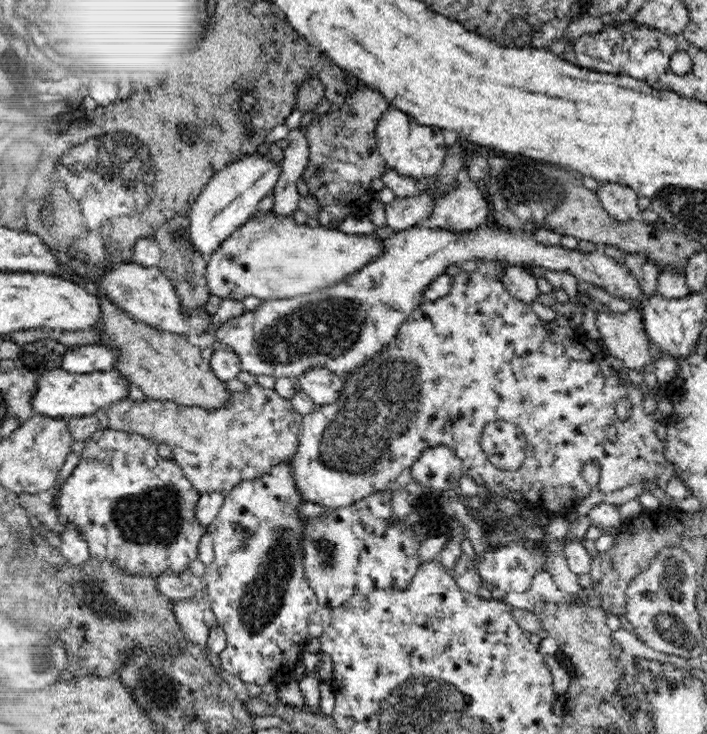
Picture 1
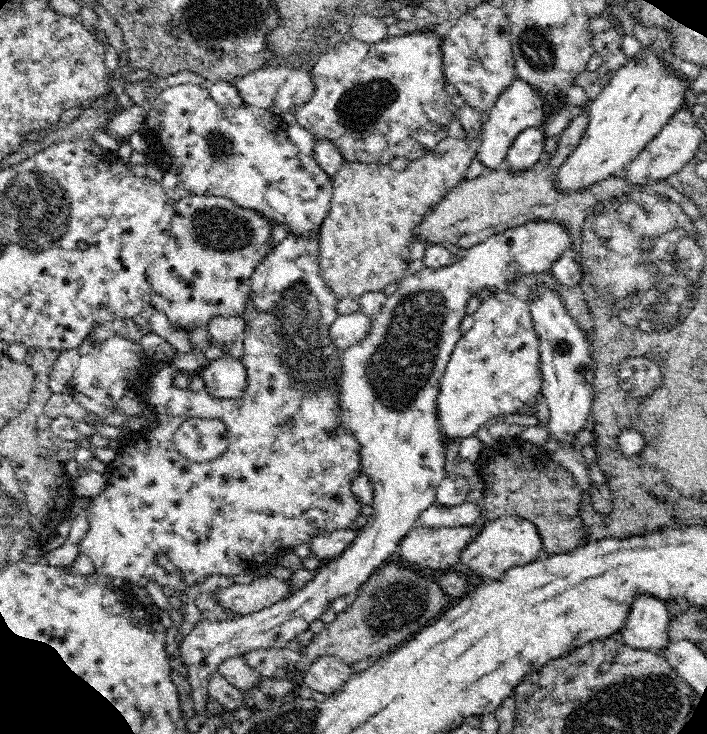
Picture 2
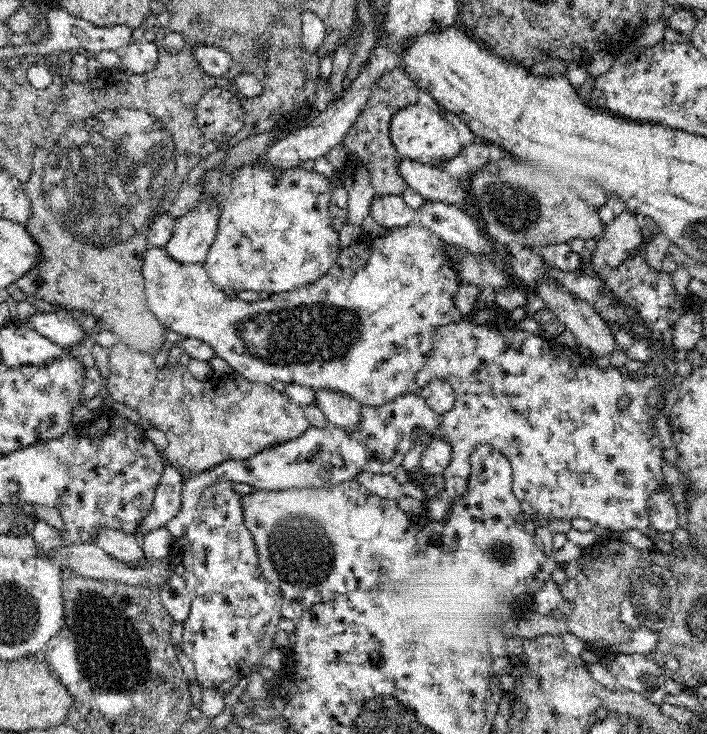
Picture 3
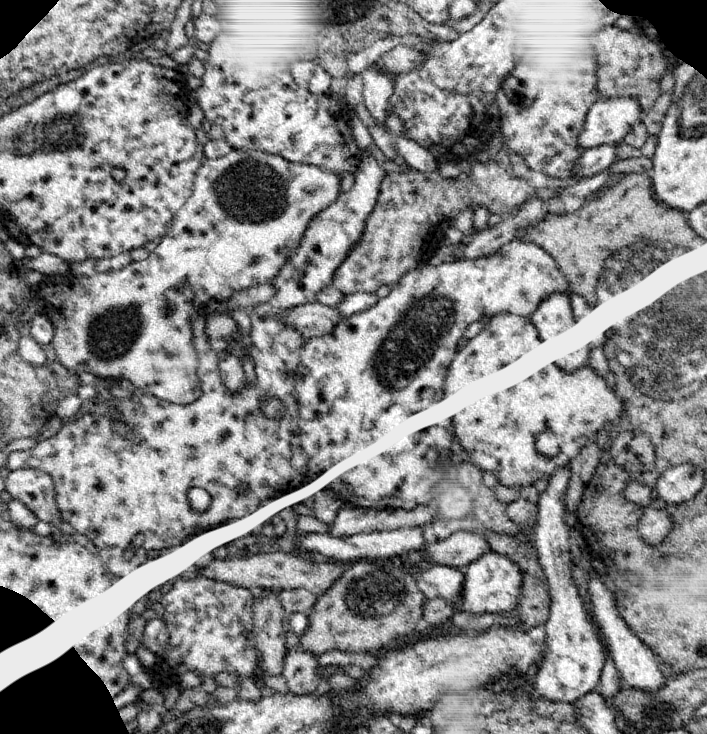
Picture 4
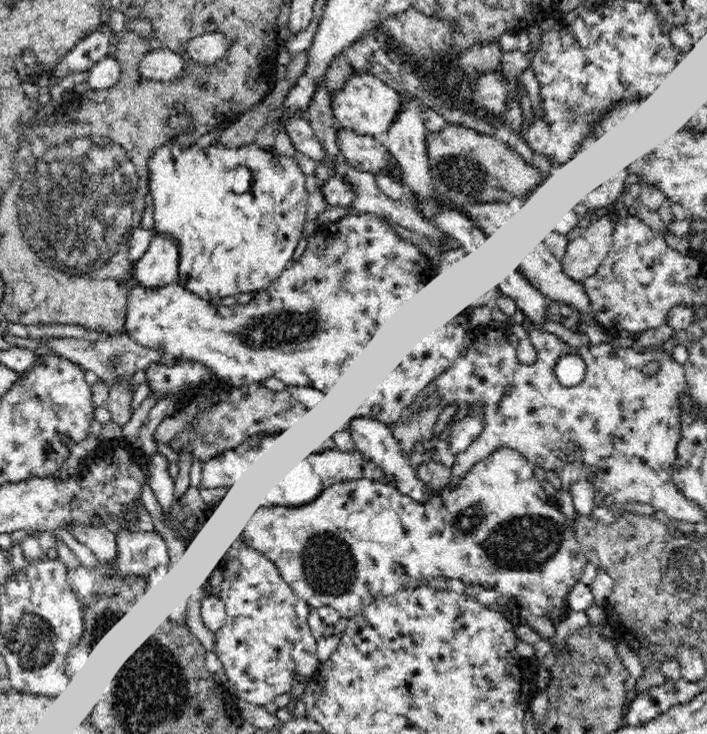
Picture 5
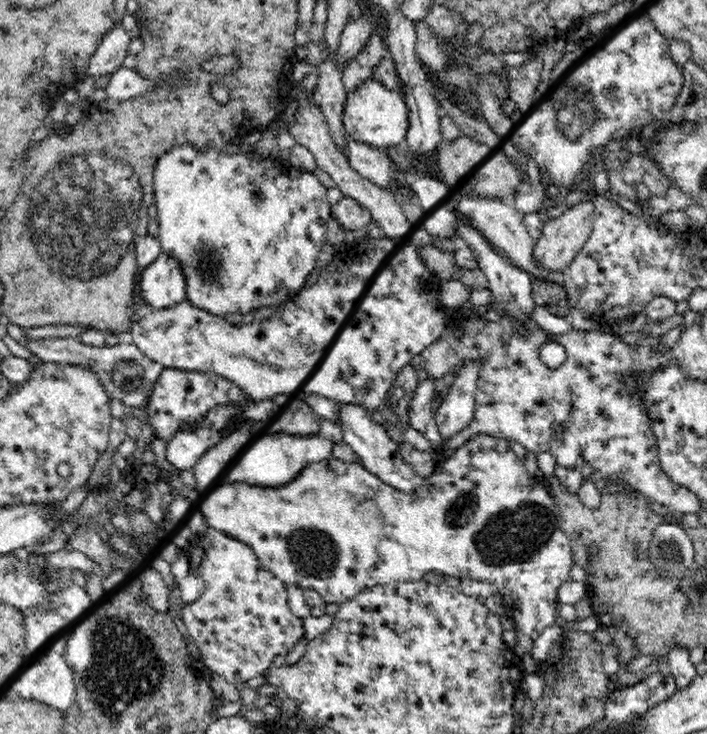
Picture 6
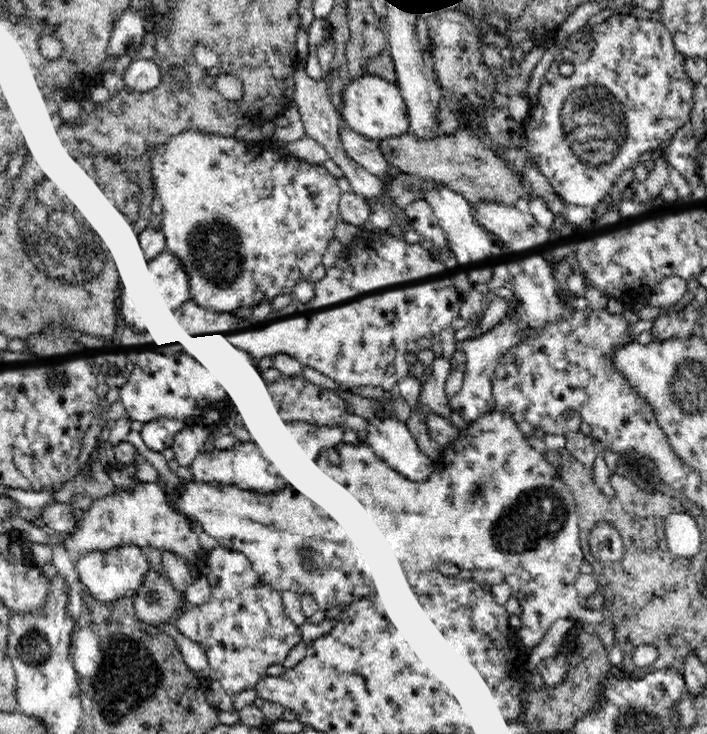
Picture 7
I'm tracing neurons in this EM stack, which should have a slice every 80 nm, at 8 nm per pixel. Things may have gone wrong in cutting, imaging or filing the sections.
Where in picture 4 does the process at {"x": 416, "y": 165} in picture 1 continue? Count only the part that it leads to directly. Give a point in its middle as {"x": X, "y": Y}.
{"x": 491, "y": 585}

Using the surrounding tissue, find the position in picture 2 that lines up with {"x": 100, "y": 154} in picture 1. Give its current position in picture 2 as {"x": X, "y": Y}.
{"x": 676, "y": 292}

